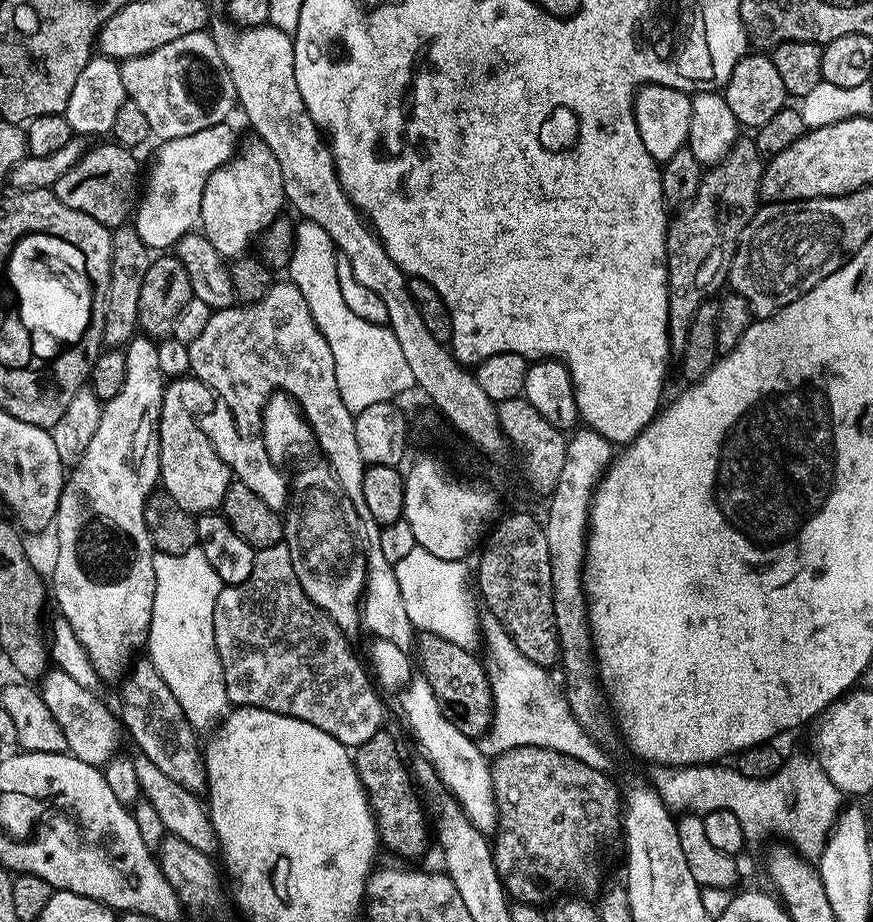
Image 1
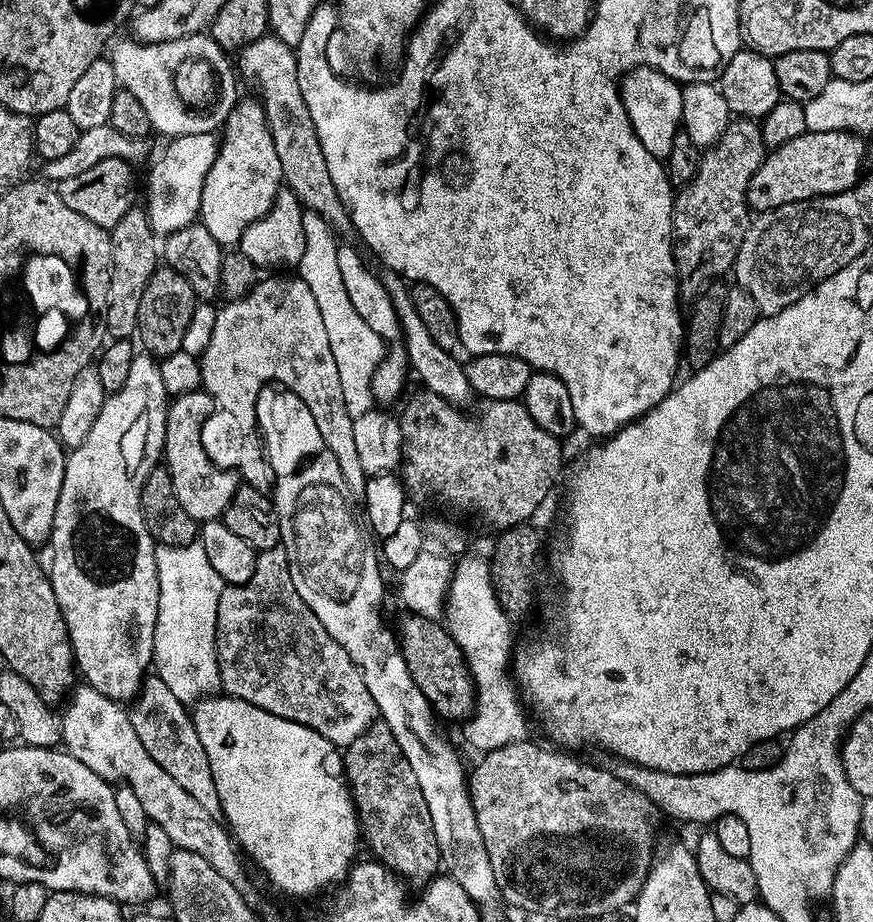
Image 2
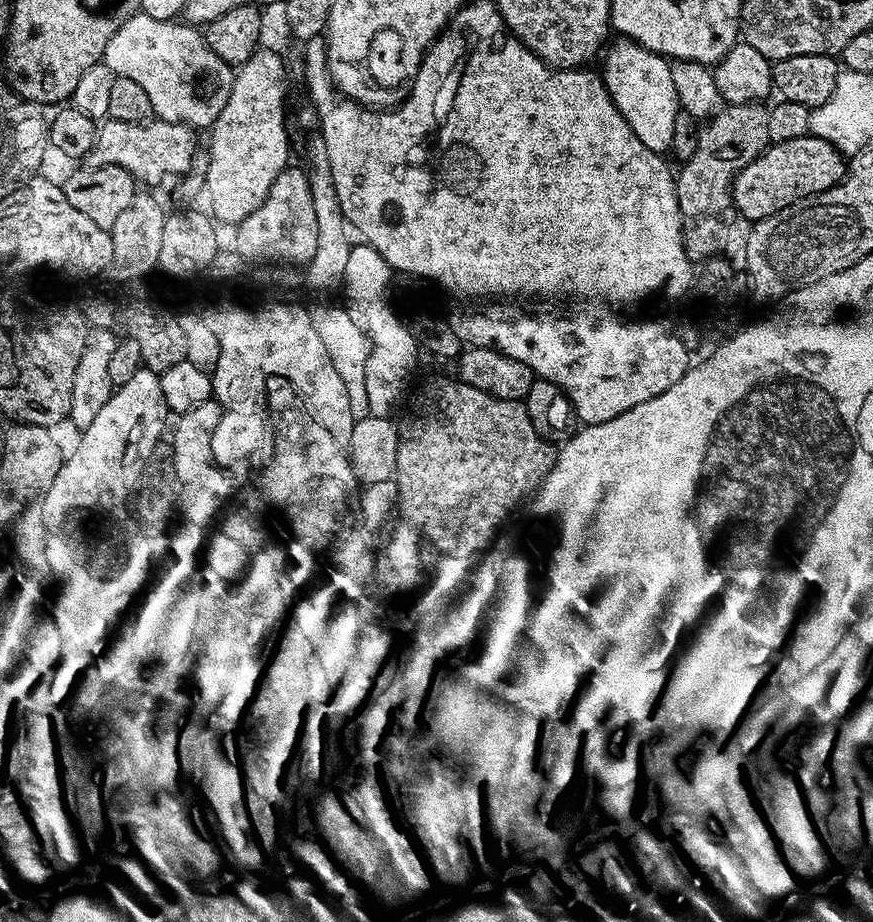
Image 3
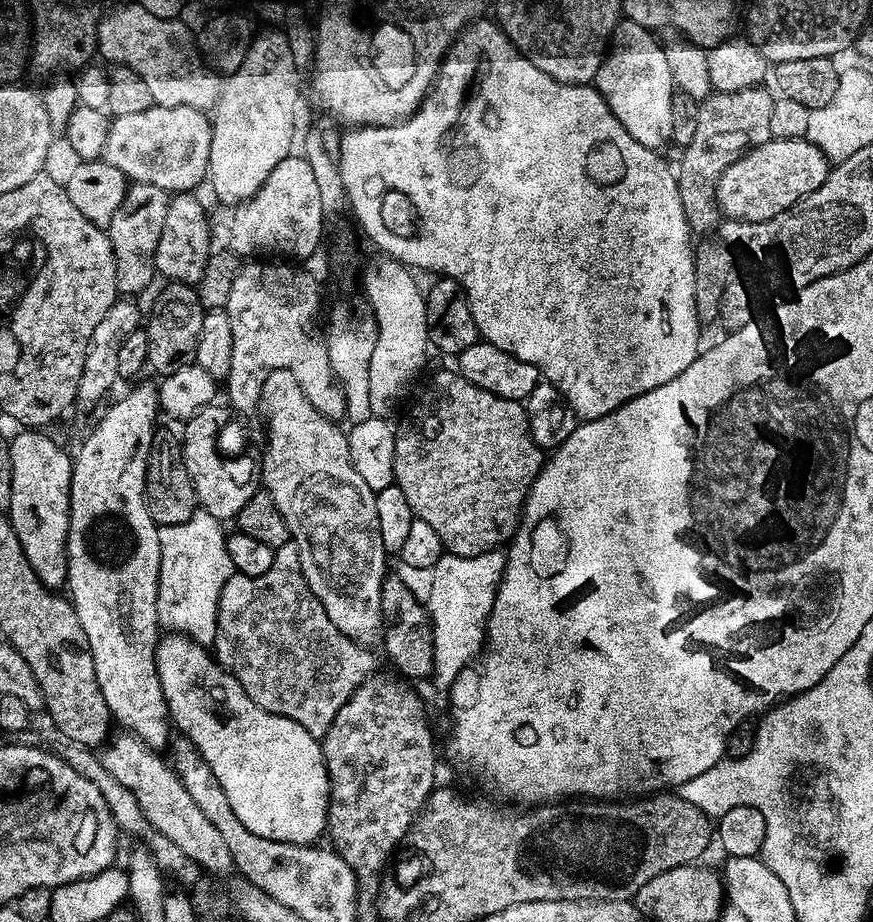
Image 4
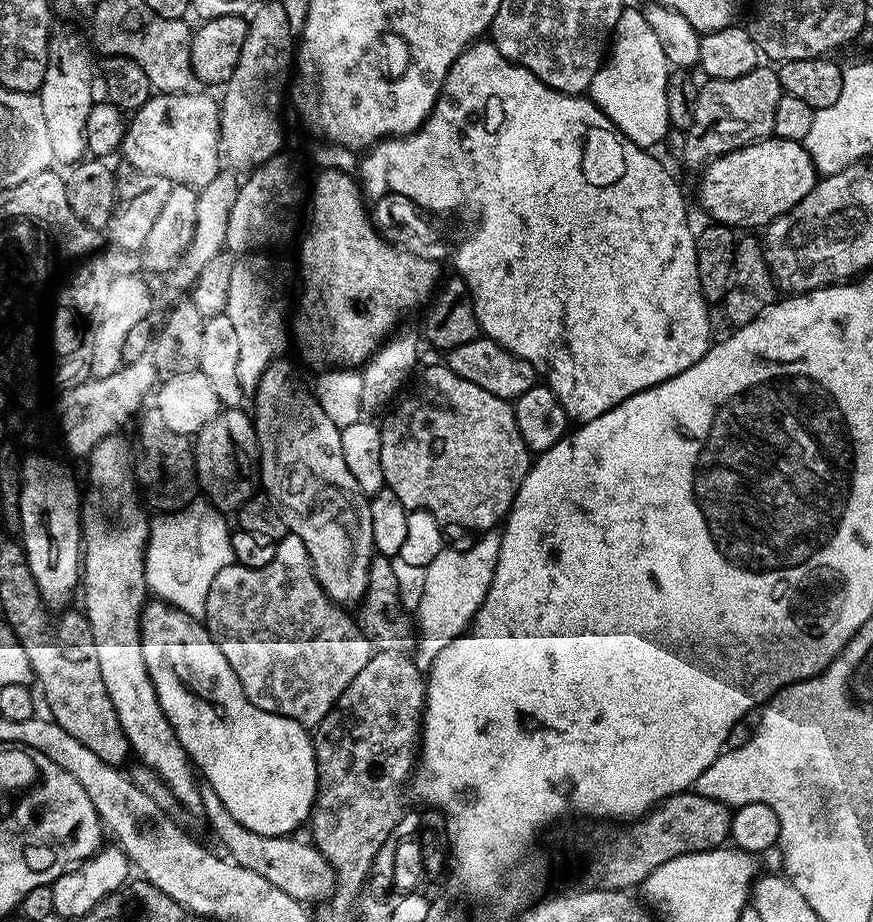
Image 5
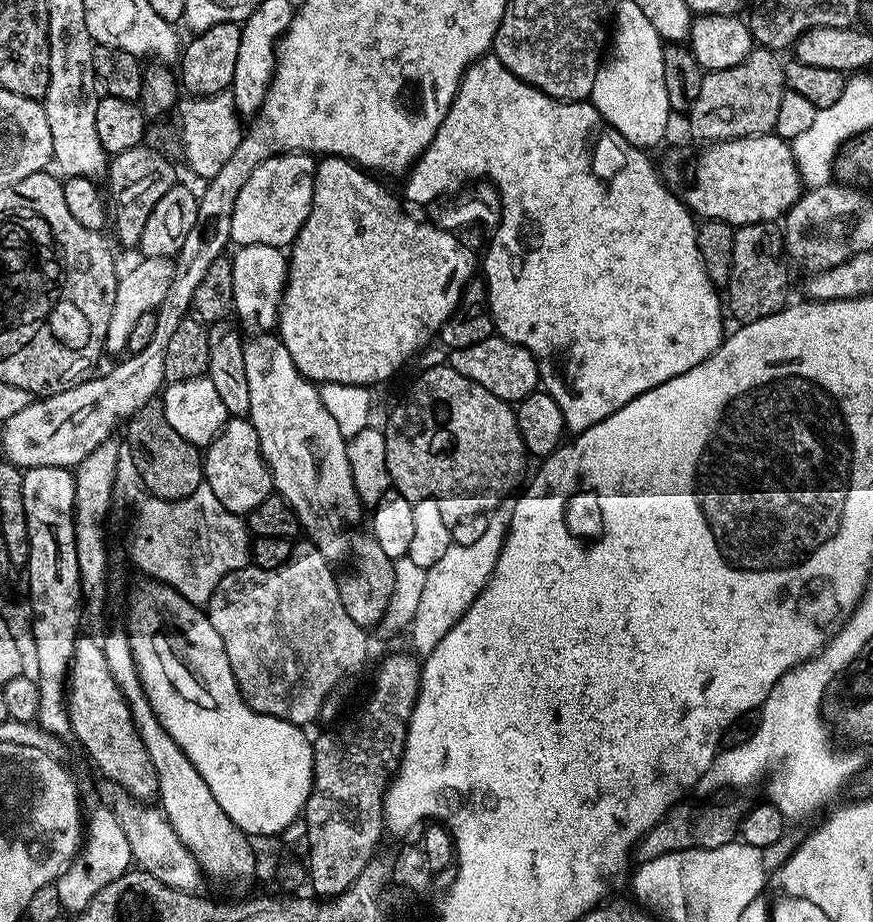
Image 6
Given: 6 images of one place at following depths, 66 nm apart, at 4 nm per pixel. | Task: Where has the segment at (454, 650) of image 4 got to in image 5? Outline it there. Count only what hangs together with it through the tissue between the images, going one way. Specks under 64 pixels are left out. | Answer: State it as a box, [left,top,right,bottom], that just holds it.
[412,530,503,671]

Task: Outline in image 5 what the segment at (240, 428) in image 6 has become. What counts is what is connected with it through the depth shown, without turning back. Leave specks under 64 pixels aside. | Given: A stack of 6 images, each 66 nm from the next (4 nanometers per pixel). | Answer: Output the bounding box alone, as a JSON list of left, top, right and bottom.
[194,410,260,513]

